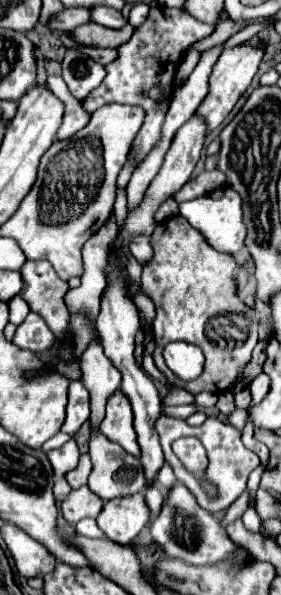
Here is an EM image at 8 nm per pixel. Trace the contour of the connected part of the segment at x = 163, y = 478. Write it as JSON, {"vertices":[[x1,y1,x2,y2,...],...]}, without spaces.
{"vertices":[[164,464,162,472,158,474,158,484,160,484,162,488,166,488,167,491,178,484,178,480,176,480,176,476,174,476,174,472,172,472,172,468,170,468,168,464]]}

